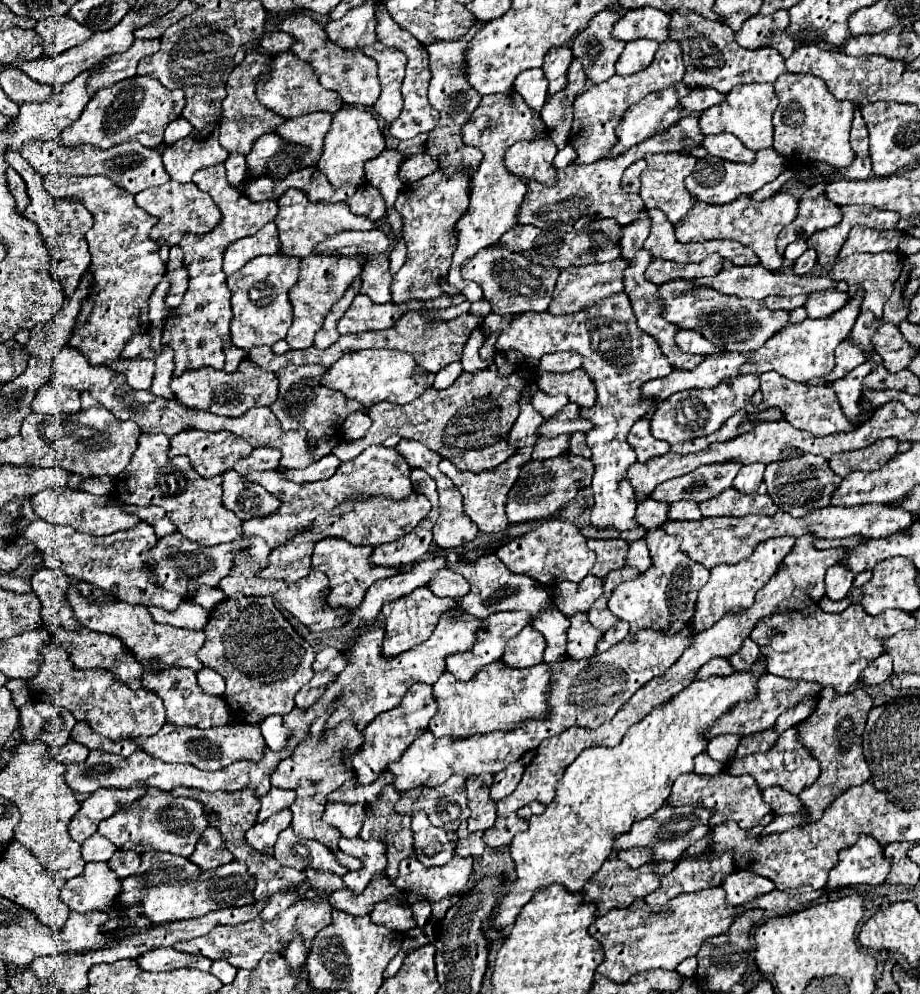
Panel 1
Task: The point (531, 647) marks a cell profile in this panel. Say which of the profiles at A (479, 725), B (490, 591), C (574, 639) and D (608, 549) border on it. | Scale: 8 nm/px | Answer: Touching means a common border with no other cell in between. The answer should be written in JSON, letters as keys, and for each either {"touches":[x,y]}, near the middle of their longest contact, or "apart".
{"A":{"touches":[520,668]},"B":{"touches":[542,636]},"C":"apart","D":"apart"}

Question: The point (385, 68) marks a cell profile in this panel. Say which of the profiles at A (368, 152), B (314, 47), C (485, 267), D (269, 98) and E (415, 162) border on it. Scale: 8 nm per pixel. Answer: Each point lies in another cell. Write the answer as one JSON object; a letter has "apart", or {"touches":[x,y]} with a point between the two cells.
{"A":{"touches":[375,114]},"B":{"touches":[377,75]},"C":"apart","D":"apart","E":"apart"}

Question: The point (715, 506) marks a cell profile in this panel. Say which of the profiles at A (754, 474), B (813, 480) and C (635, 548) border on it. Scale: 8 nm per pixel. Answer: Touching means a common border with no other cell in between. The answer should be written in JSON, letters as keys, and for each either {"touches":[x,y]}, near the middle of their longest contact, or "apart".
{"A":{"touches":[743,492]},"B":{"touches":[772,501]},"C":"apart"}

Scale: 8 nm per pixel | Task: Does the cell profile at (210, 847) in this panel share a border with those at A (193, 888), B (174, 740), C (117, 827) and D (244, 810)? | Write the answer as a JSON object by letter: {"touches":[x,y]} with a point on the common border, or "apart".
{"A":{"touches":[208,869]},"B":"apart","C":{"touches":[196,842]},"D":{"touches":[222,837]}}

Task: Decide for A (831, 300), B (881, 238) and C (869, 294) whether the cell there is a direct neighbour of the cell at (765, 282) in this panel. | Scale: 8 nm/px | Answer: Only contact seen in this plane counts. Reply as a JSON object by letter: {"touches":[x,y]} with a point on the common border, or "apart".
{"A":{"touches":[821,290]},"B":"apart","C":{"touches":[832,278]}}

